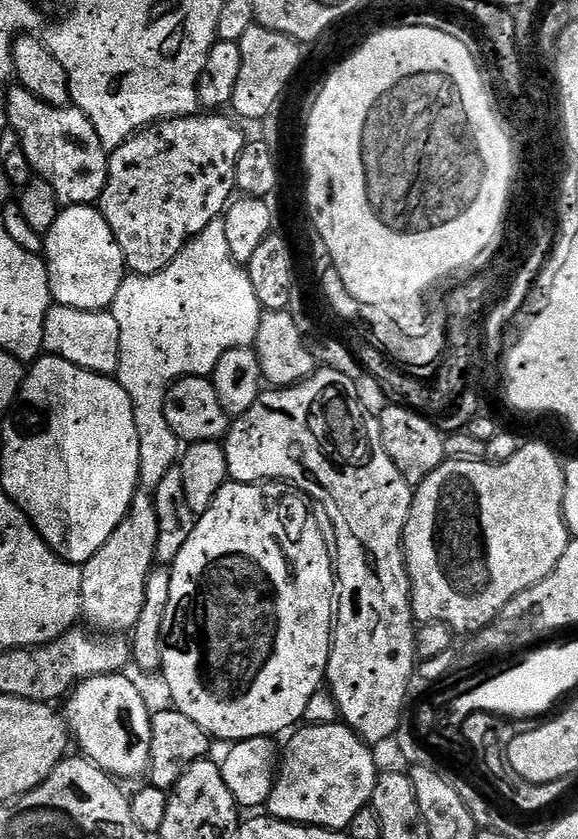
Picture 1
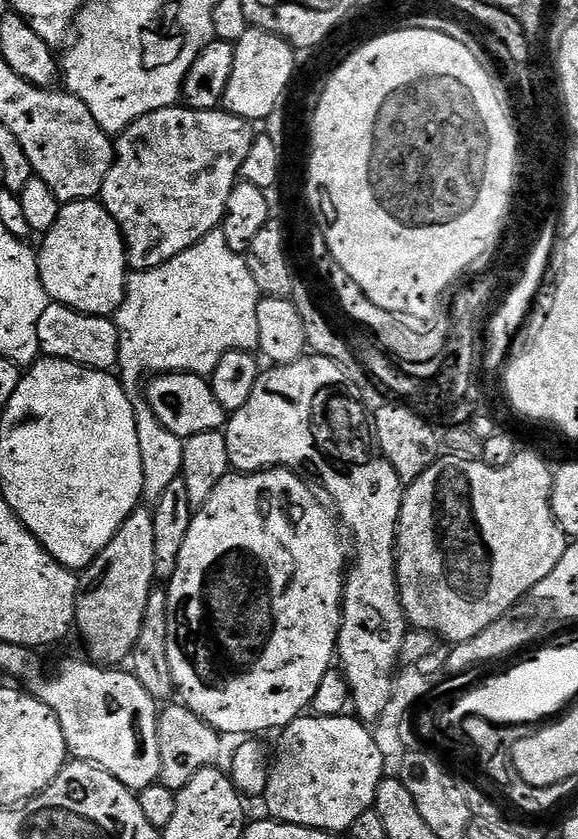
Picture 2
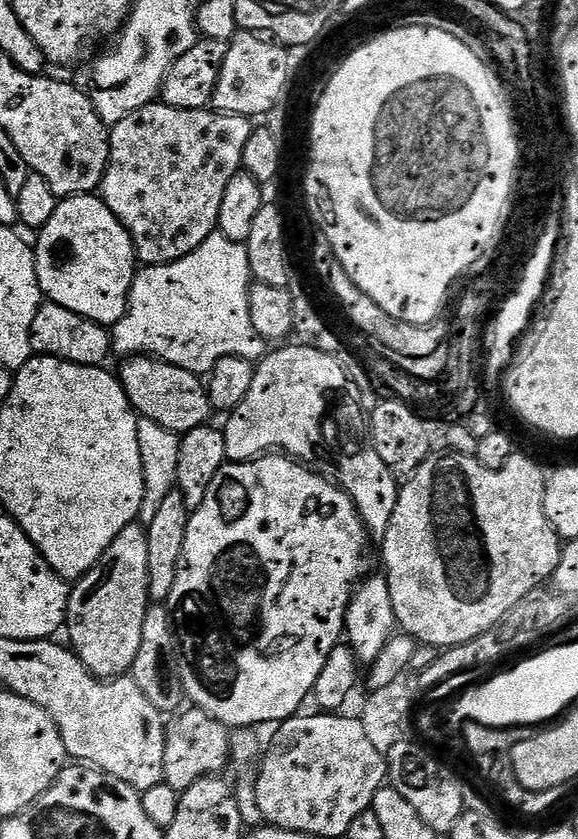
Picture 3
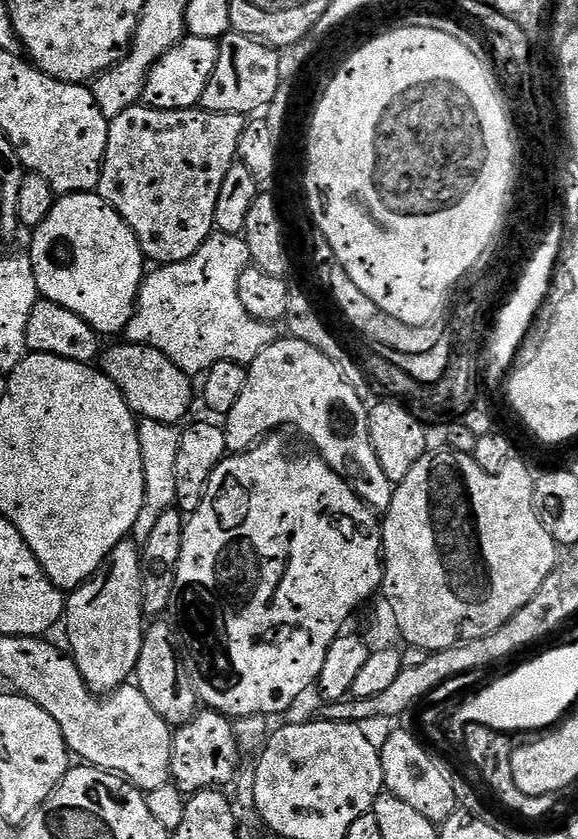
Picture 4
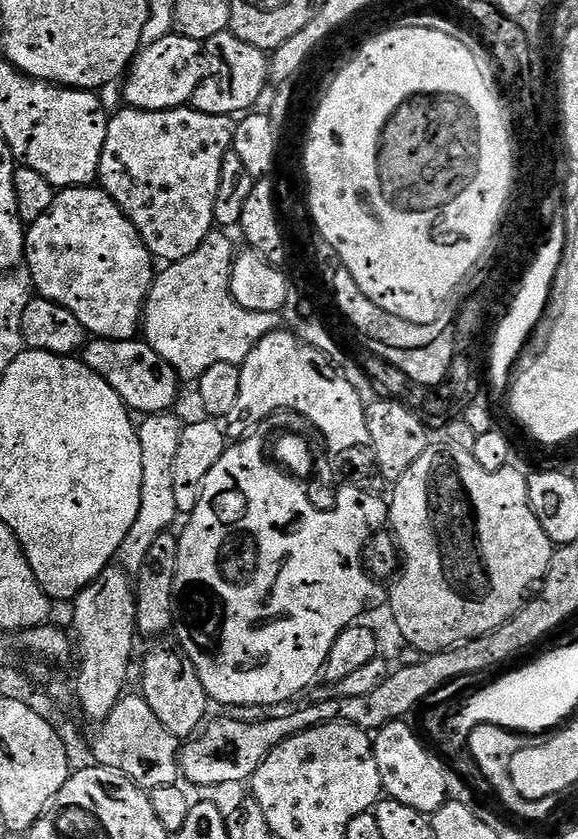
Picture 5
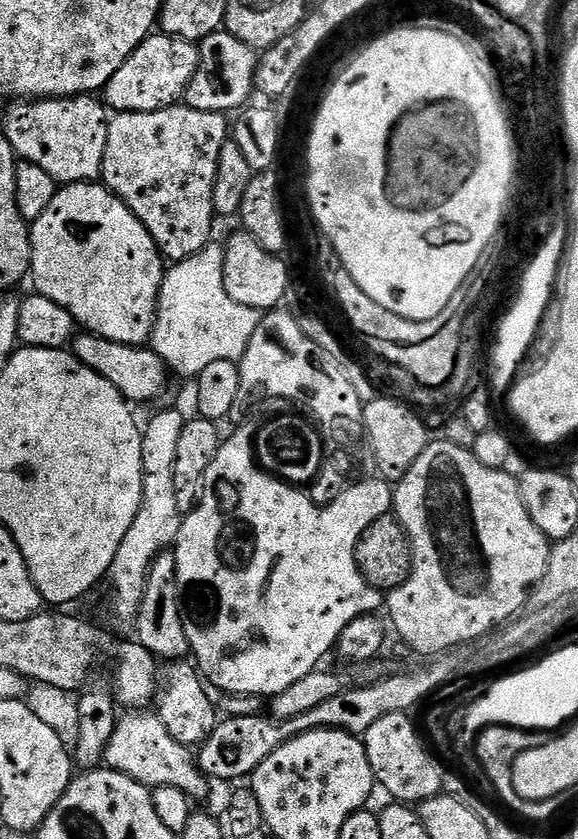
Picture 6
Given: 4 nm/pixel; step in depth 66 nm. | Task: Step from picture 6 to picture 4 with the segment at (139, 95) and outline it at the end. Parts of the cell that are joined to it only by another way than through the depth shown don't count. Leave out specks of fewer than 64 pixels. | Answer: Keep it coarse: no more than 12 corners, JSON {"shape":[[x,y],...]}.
{"shape":[[185,35],[150,70],[143,103],[197,107],[219,43]]}

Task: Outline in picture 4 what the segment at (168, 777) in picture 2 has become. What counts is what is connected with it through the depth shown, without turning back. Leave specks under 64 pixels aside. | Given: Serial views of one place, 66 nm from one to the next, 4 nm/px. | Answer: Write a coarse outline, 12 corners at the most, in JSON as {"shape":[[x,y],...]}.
{"shape":[[197,711],[172,733],[171,783],[195,794],[240,768],[233,721]]}

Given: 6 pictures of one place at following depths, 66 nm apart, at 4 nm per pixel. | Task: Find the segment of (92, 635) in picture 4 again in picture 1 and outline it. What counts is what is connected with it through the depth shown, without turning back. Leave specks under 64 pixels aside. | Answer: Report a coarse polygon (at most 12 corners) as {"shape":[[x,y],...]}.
{"shape":[[140,490],[82,565],[82,616],[135,628],[157,563],[156,497]]}

